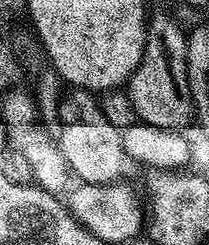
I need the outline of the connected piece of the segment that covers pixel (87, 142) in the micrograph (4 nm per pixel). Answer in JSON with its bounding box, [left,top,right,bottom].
[58,89,135,184]

